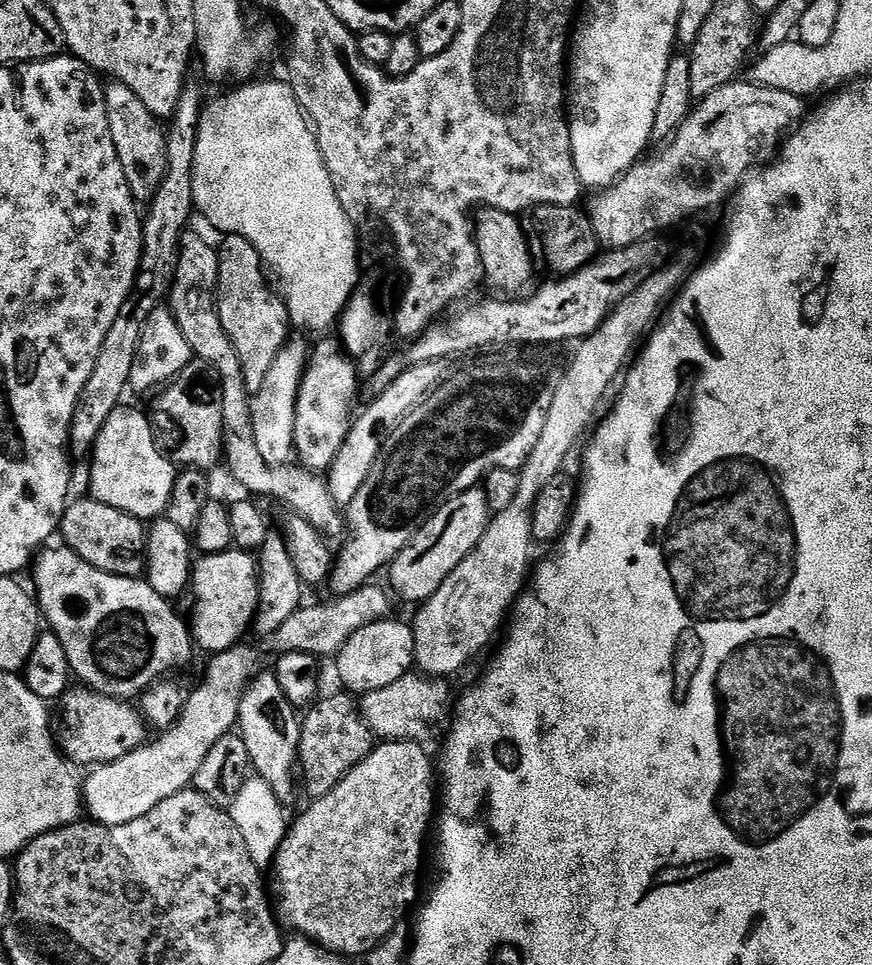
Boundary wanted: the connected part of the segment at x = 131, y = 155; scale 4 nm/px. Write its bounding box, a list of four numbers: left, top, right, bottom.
[104,83,168,202]

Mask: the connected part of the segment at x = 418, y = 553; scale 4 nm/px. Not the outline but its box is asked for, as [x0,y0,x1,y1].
[386,487,489,600]

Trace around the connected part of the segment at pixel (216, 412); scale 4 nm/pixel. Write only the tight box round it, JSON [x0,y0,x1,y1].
[152,358,224,470]

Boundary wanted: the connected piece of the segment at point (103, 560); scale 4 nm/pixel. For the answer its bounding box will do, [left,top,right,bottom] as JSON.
[58,498,146,578]

